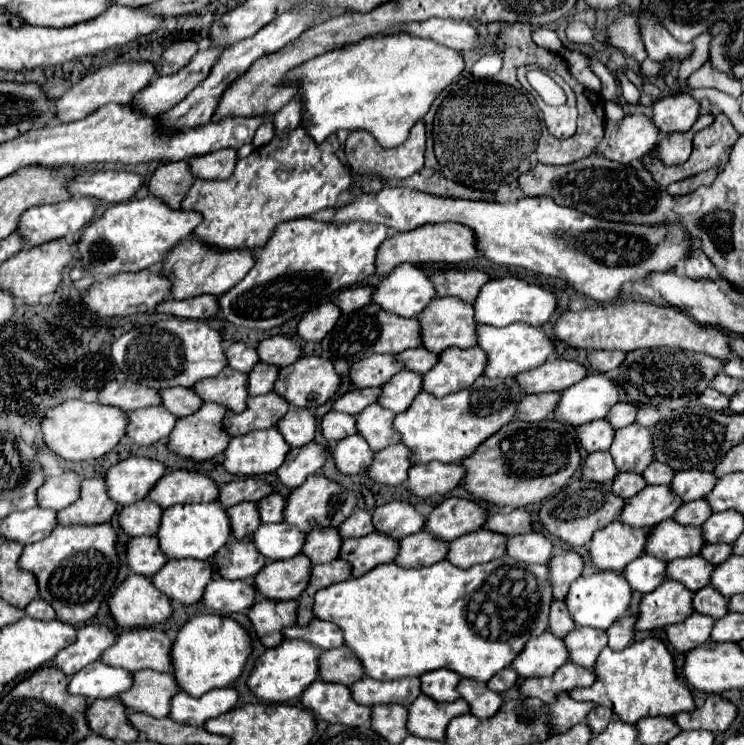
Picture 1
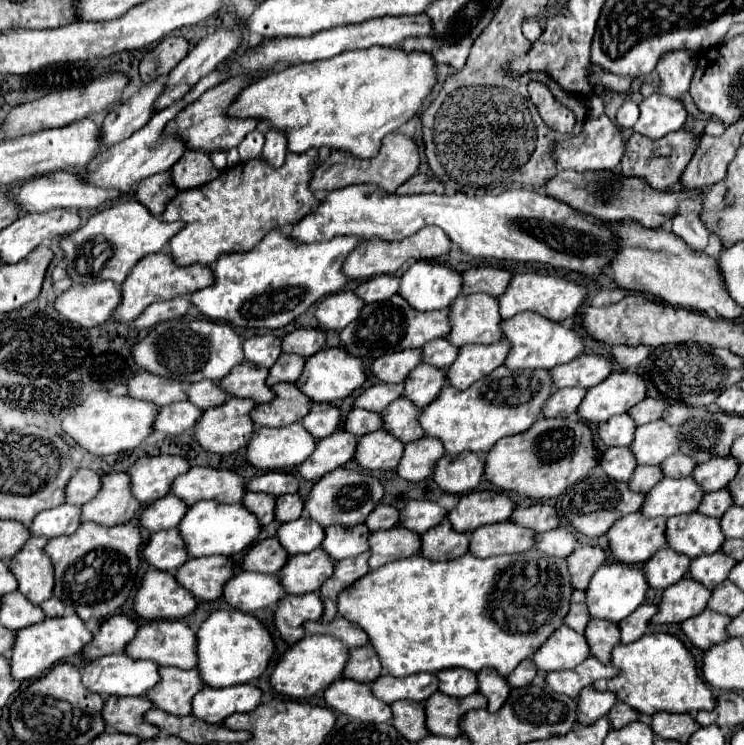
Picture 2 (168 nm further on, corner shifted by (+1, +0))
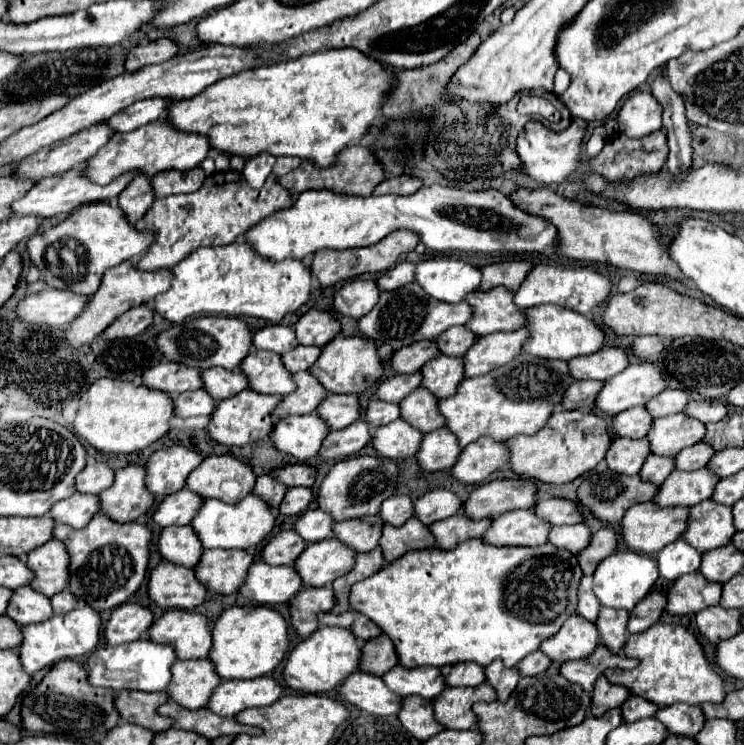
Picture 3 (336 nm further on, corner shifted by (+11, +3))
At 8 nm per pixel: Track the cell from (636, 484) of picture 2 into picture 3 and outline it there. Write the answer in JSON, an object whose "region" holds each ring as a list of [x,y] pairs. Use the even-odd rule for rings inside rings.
{"region":[[[649,456],[647,460],[645,460],[645,464],[641,466],[641,472],[639,472],[639,476],[641,476],[641,480],[643,482],[651,482],[651,484],[661,484],[667,476],[669,476],[669,472],[673,470],[673,458],[665,458],[665,456]]]}

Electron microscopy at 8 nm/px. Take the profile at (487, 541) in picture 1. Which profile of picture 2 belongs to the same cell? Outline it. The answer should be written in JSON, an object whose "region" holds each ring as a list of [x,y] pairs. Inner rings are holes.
{"region":[[[503,521],[495,525],[483,525],[471,533],[469,553],[475,557],[493,557],[503,553],[523,553],[533,549],[535,533],[517,523]]]}

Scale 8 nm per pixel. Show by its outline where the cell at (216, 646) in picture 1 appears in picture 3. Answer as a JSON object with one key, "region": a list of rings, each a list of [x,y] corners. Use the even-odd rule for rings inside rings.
{"region":[[[243,604],[223,610],[211,626],[211,650],[209,660],[215,666],[215,672],[221,680],[247,680],[269,674],[283,660],[289,638],[287,638],[287,620],[267,608],[255,604]]]}

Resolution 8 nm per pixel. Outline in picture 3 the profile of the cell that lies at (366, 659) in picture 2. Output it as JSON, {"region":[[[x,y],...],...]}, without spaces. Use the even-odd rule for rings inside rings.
{"region":[[[379,634],[363,644],[361,662],[359,662],[361,672],[383,676],[395,664],[397,664],[397,654],[393,652],[393,644],[385,634]]]}

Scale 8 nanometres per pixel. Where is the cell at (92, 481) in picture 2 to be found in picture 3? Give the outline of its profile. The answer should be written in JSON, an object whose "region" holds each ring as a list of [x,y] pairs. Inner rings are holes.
{"region":[[[87,464],[75,478],[75,488],[81,494],[99,494],[113,484],[113,470],[107,464]]]}

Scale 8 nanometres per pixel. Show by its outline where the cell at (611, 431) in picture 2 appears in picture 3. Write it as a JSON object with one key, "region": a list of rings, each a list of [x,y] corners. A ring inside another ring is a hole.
{"region":[[[633,406],[613,416],[611,430],[617,438],[627,436],[627,438],[637,440],[637,438],[645,438],[645,432],[649,432],[649,422],[653,422],[653,418],[645,412],[645,408]]]}

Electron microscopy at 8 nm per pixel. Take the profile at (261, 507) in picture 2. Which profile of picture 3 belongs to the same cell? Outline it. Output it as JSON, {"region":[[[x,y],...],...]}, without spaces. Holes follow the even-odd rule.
{"region":[[[269,474],[257,476],[257,482],[255,482],[253,490],[251,490],[251,494],[263,498],[271,508],[279,508],[285,492],[287,492],[287,488],[281,482],[273,480],[273,476],[269,476]]]}

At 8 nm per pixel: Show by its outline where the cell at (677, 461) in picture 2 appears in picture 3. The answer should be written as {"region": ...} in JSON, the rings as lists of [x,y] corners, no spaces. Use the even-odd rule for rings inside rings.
{"region":[[[703,442],[695,446],[687,446],[675,456],[675,468],[677,470],[699,470],[709,462],[713,454],[715,454],[713,448],[707,448],[707,444]]]}

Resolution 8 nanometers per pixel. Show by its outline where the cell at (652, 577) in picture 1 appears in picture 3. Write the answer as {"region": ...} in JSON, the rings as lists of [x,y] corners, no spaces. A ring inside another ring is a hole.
{"region":[[[675,540],[657,552],[657,570],[659,576],[673,582],[683,574],[695,572],[701,562],[701,552],[685,544],[683,540]]]}

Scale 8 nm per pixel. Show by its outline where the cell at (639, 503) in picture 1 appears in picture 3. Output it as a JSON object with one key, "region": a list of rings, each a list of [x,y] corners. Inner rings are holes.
{"region":[[[701,468],[695,472],[673,470],[669,478],[657,488],[653,502],[661,508],[665,506],[693,506],[707,500],[717,484],[717,476]]]}

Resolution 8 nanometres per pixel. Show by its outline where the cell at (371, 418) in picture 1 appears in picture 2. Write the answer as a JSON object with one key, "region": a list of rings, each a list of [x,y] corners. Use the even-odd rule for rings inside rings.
{"region":[[[401,397],[385,409],[383,429],[393,433],[403,443],[417,441],[423,437],[423,429],[419,427],[419,415],[421,409],[417,409],[407,397]]]}

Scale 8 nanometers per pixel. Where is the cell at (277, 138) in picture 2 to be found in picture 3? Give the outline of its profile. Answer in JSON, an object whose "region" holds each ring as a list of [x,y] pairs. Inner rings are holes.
{"region":[[[259,152],[251,160],[247,160],[243,168],[243,176],[249,182],[249,186],[255,190],[261,188],[273,170],[273,164],[275,164],[275,156],[269,156],[265,152]]]}

